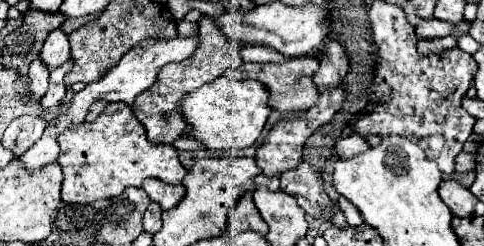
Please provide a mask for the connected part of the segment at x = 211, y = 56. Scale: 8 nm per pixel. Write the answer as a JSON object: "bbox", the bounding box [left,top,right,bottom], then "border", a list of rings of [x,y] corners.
{"bbox":[131,19,243,143],"border":[[[201,19],[201,31],[199,31],[199,47],[197,51],[181,61],[181,63],[169,63],[157,73],[157,81],[153,87],[149,87],[145,93],[139,93],[135,103],[131,105],[133,115],[143,123],[147,129],[147,139],[151,143],[173,143],[181,137],[181,133],[187,131],[187,123],[179,111],[179,101],[189,91],[199,89],[201,85],[217,79],[225,69],[239,67],[243,61],[239,57],[239,47],[229,43],[221,31],[217,31],[217,25],[211,19]]]}

